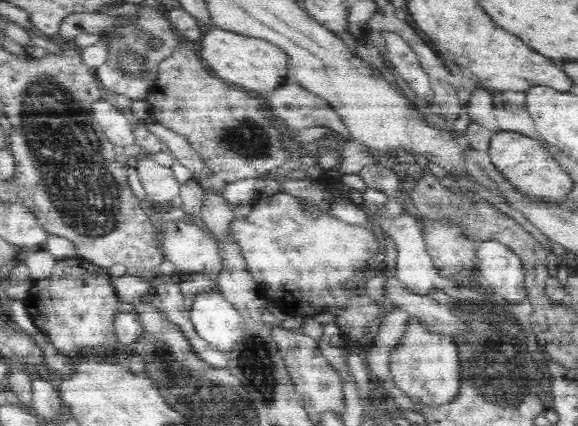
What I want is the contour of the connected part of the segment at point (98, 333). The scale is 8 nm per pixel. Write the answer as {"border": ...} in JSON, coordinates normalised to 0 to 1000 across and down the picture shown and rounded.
{"border":[[[138,603],[99,610],[81,653],[59,660],[40,704],[59,765],[87,796],[107,833],[128,833],[163,815],[202,815],[196,770],[197,744],[208,732],[196,653],[183,629]]]}

